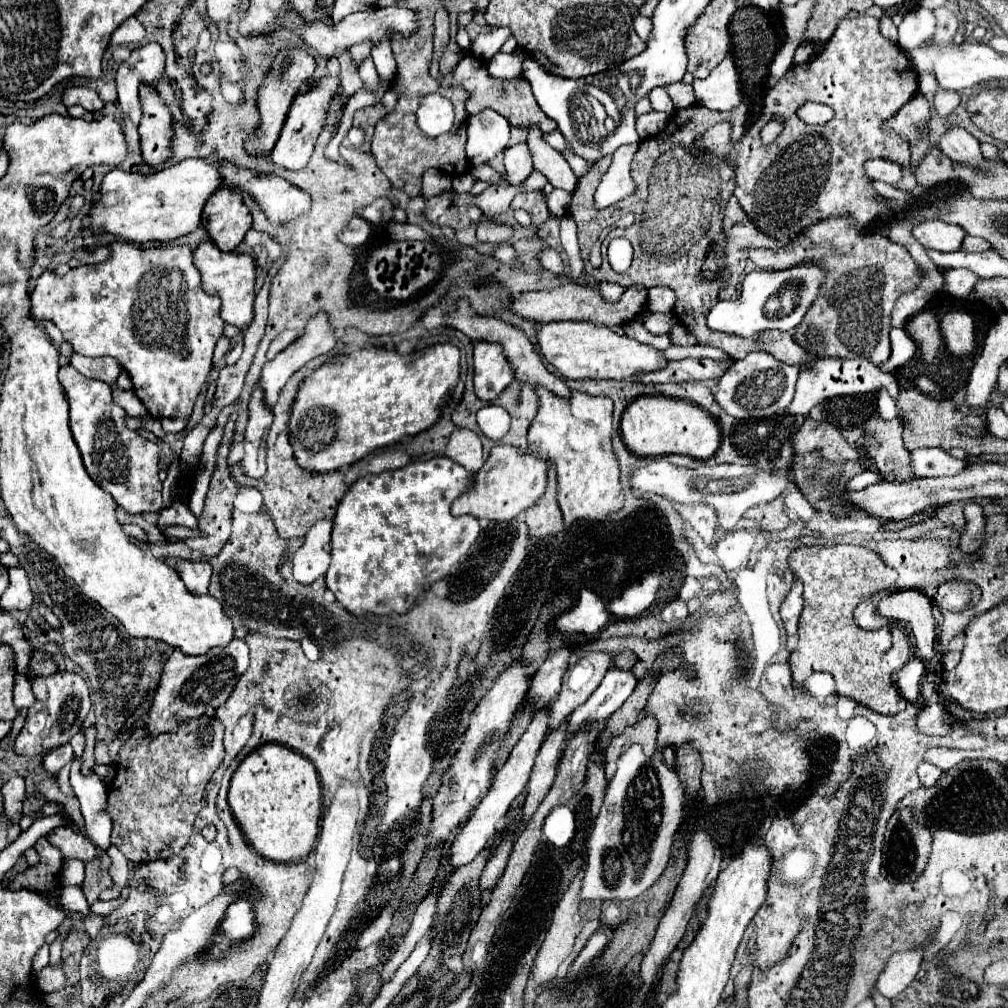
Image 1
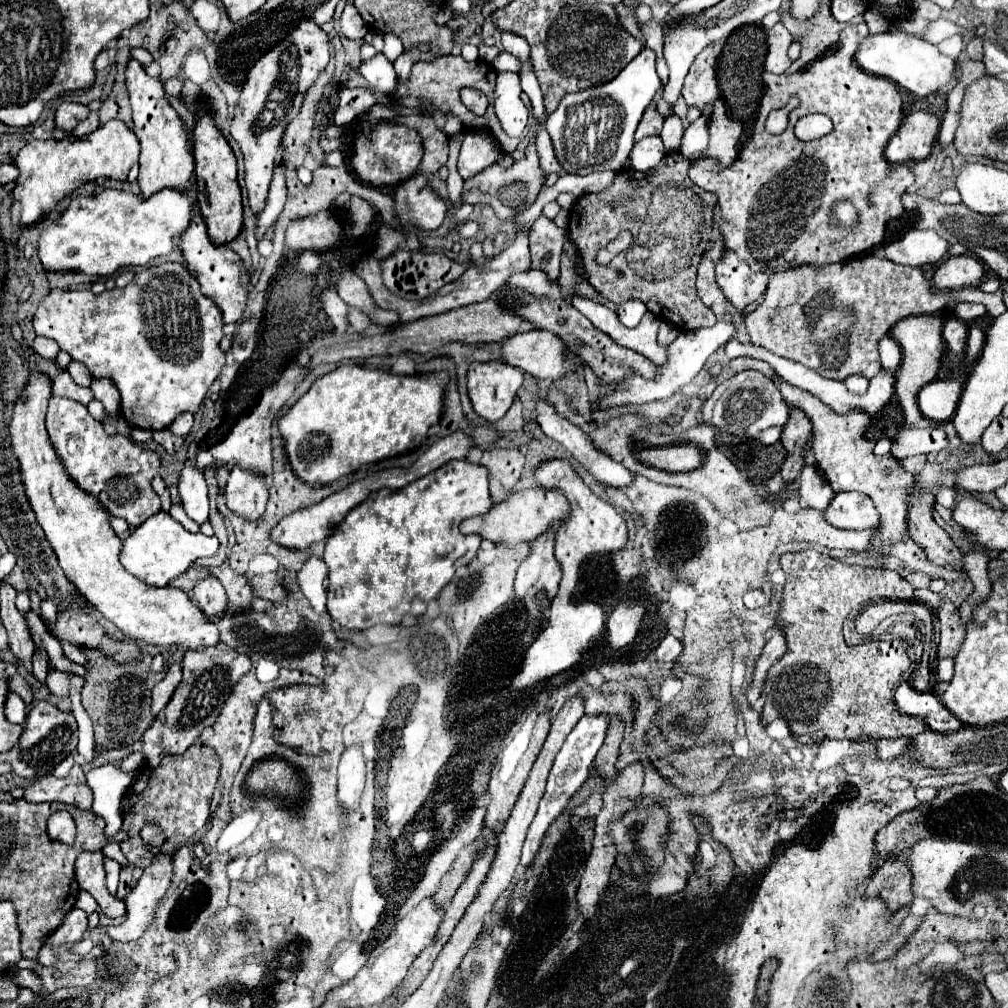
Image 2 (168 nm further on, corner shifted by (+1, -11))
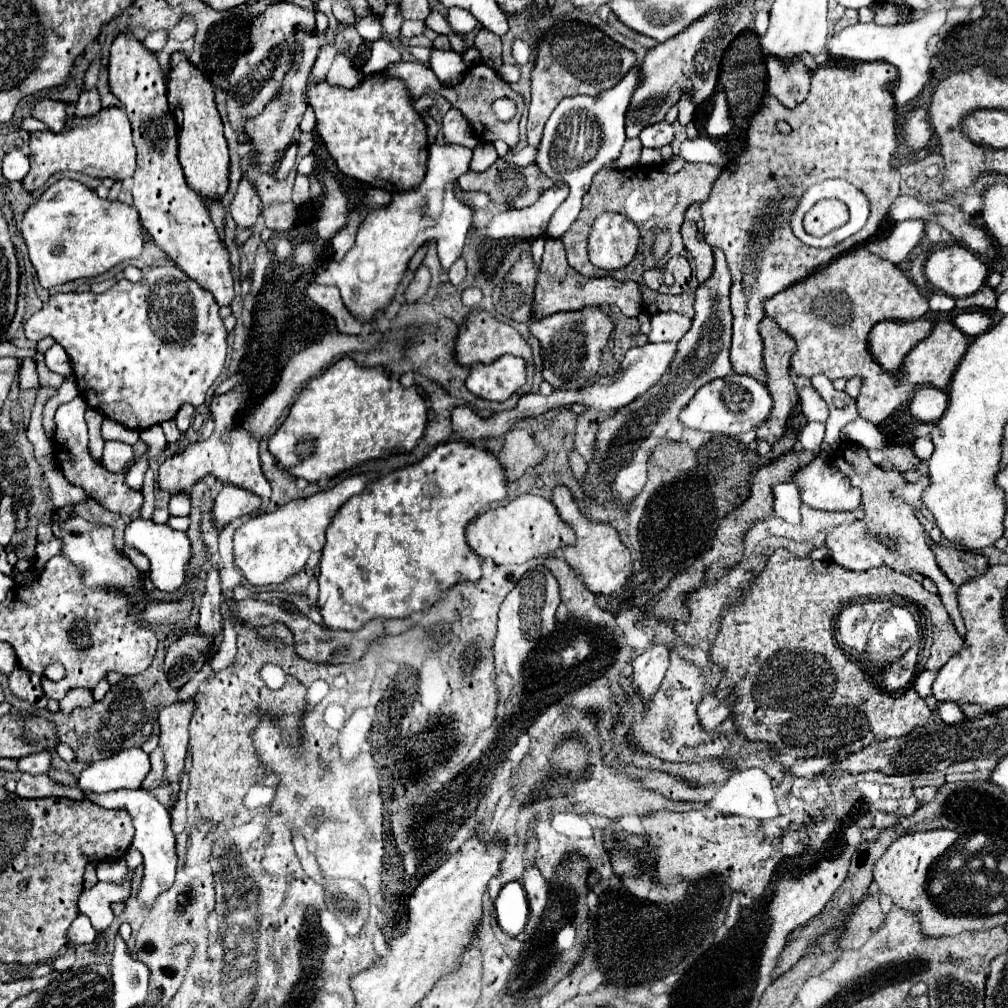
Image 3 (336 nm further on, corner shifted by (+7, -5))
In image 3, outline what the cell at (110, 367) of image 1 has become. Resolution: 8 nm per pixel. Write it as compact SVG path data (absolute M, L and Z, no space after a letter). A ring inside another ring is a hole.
M106 441L102 455L102 464L110 472L122 470L134 458L132 446L120 441Z

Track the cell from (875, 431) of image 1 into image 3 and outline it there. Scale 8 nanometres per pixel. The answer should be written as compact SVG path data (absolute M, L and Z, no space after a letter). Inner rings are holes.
M930 542L930 548L936 556L938 568L956 586L964 584L964 580L970 580L970 576L980 576L980 572L984 572L984 568L988 568L988 560L980 552L948 548L948 546L940 546L936 542Z

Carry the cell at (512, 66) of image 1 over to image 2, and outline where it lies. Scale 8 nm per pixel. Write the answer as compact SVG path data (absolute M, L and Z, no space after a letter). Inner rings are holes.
M498 72L494 108L508 136L522 136L528 126L528 108L520 100L520 76L514 72Z

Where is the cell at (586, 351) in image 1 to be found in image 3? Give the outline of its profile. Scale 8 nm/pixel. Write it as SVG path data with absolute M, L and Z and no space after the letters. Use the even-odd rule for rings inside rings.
M476 312L476 314L472 314L464 322L464 326L460 328L460 332L458 332L458 340L456 340L456 358L458 358L458 362L464 364L464 366L472 366L476 362L490 364L490 362L494 362L496 358L500 358L504 354L520 356L526 362L534 360L530 346L524 342L524 338L512 326L508 326L504 322L498 322L488 312Z

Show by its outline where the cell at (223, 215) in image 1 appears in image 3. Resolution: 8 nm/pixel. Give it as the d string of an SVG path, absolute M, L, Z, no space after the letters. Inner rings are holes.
M184 54L172 56L172 72L168 78L168 102L170 110L182 110L184 120L180 124L180 164L184 168L188 186L202 198L218 200L228 192L230 156L228 144L222 134L222 120L214 102L214 88L208 78L194 68Z

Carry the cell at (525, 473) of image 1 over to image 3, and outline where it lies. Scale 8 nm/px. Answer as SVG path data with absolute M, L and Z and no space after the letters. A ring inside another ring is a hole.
M520 494L504 506L490 508L466 526L468 546L482 558L492 558L494 564L522 564L536 556L550 556L564 544L574 544L576 536L568 522L564 522L556 506L534 494Z

